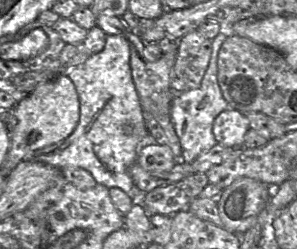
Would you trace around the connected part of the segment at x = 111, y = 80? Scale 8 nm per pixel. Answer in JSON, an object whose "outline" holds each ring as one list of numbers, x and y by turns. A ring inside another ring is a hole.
{"outline":[[107,35,101,52,63,74,71,79,78,93,78,125,65,140,34,151,30,160,61,170,67,167,85,169,95,180,97,178,99,182,123,190,132,198,133,205,143,206,146,193,135,187,129,169,137,162,139,149,156,142,146,128,140,98,132,79,128,40,122,35]]}

